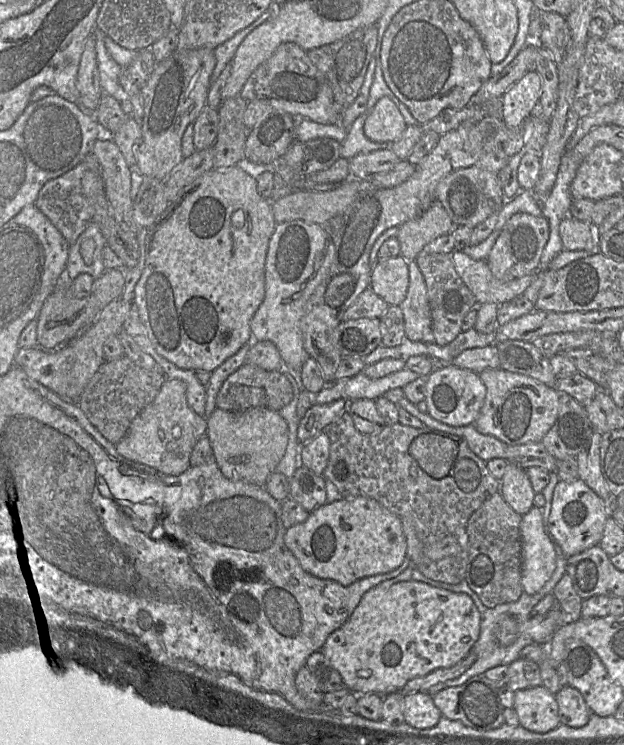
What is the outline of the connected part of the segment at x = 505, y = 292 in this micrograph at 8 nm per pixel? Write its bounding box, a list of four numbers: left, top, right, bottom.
[451,250,533,305]

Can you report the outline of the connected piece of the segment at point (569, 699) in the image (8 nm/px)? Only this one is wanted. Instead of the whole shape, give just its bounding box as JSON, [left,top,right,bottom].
[555,685,591,728]

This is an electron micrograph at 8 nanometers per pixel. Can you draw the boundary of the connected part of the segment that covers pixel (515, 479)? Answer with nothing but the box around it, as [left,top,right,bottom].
[500,464,536,516]

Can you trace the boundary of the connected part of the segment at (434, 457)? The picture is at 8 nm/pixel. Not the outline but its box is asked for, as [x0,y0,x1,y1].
[409,433,458,479]

